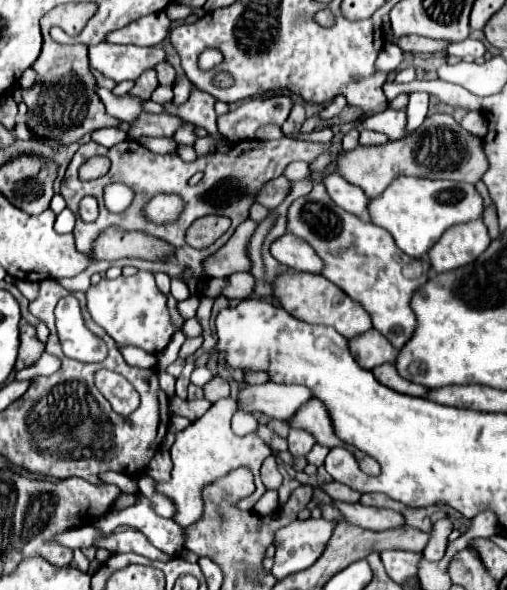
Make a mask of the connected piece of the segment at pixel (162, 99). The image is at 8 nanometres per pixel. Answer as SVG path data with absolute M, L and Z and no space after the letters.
M158 86L158 88L152 92L152 98L150 98L150 100L158 102L158 104L170 102L170 100L172 100L172 86Z

